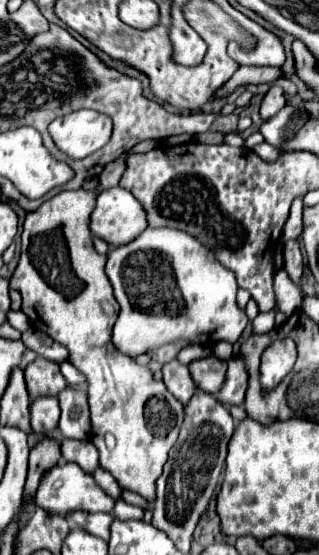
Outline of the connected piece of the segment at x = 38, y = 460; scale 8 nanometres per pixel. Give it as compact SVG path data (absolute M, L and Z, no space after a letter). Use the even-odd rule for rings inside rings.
M45 439L31 449L29 475L25 483L25 495L29 495L29 499L33 499L33 493L41 483L41 475L45 475L45 471L49 471L55 465L55 461L59 461L59 457L61 457L59 443L53 439Z

